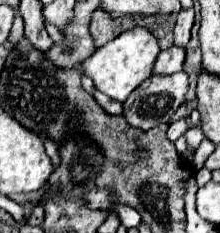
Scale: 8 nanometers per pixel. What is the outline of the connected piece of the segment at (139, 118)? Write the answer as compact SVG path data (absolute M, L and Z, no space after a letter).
M187 73L153 75L143 81L123 103L123 117L131 127L149 131L161 123L167 123L171 115L185 101Z

